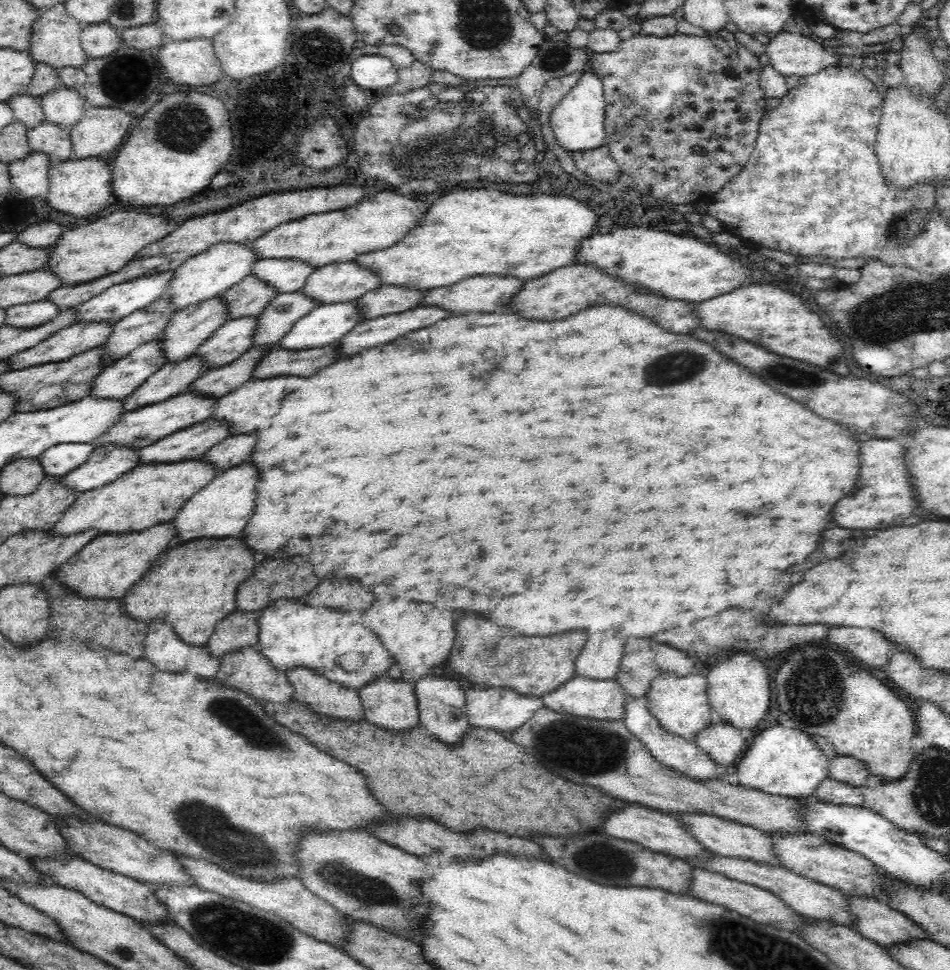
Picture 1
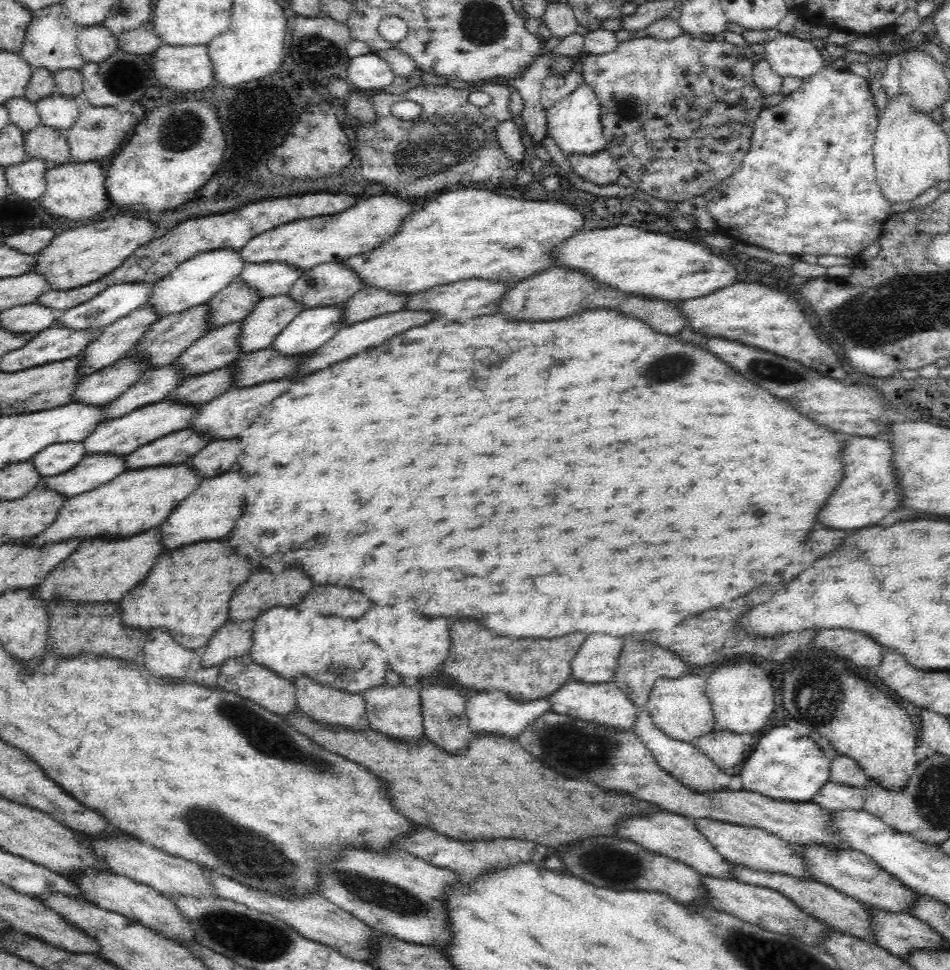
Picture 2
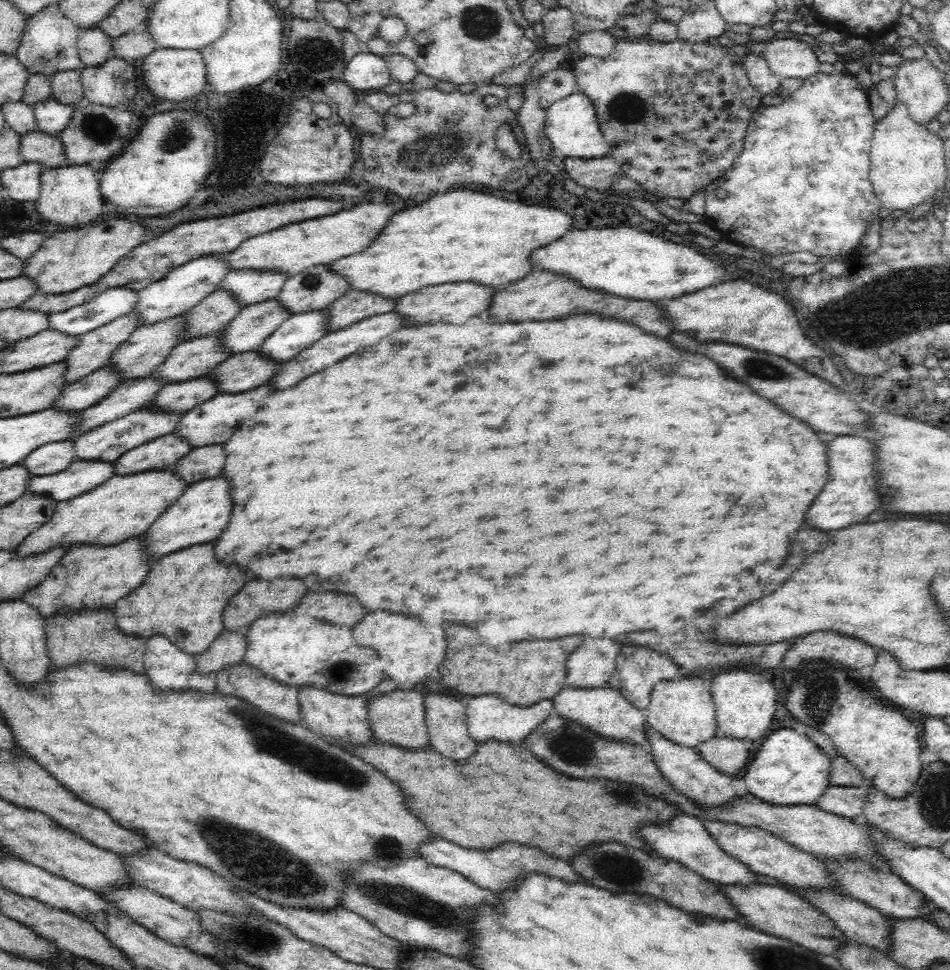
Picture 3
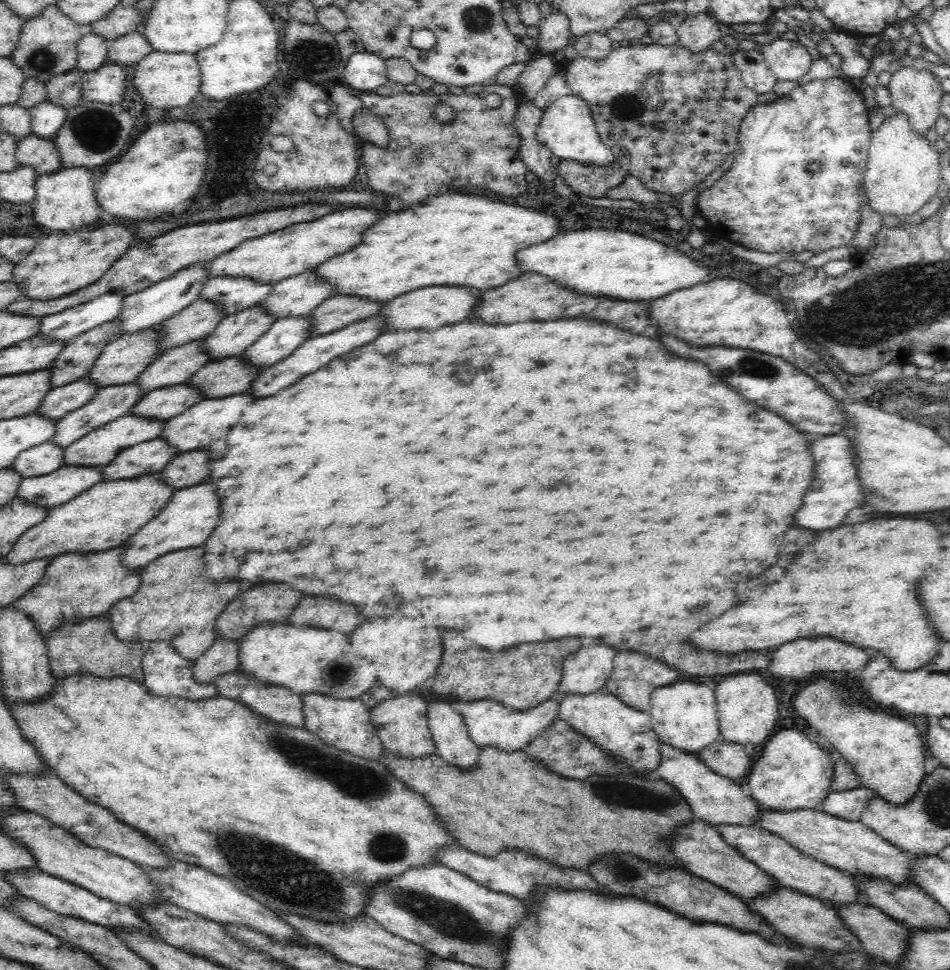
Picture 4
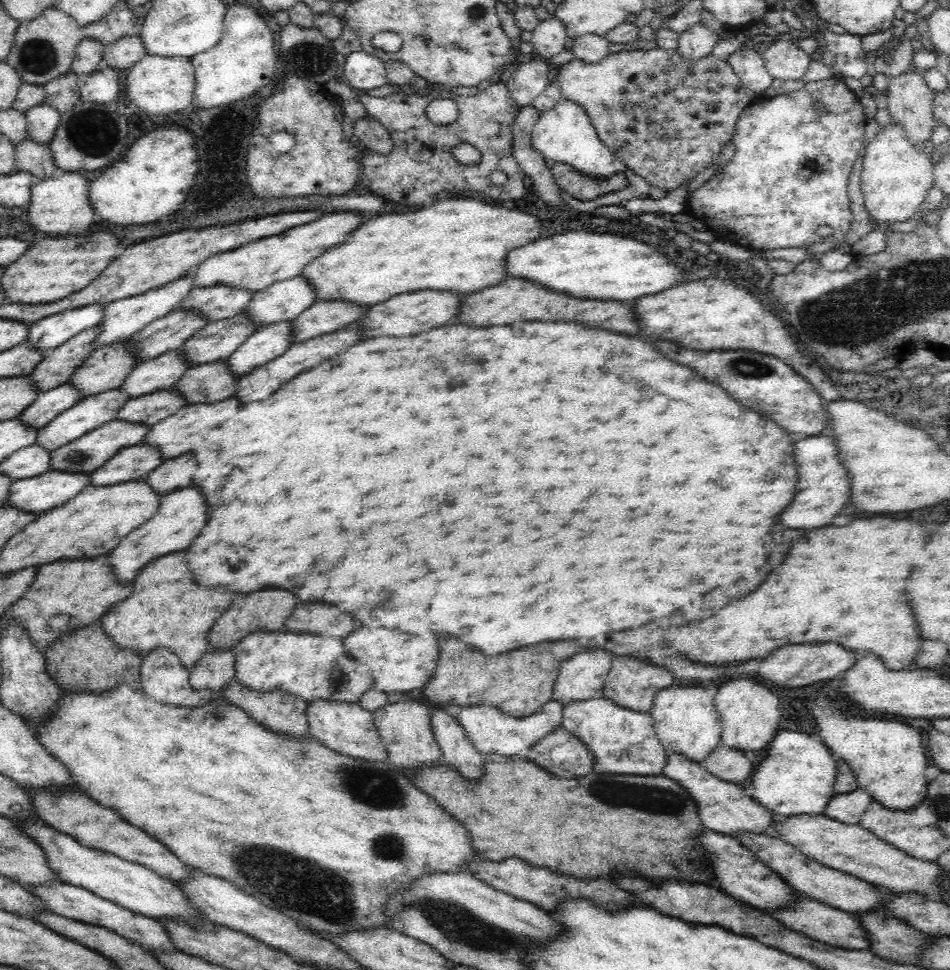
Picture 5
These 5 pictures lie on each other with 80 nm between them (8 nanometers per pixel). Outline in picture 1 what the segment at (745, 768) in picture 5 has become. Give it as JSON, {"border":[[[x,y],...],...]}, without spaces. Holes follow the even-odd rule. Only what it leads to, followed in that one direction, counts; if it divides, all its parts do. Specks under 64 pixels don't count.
{"border":[[[713,718],[693,740],[722,770],[729,769],[746,747],[740,729],[717,718]]]}

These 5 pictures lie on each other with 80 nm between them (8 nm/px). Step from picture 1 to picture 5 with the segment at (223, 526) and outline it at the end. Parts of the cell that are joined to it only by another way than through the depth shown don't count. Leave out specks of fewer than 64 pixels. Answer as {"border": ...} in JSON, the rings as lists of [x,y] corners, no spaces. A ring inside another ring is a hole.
{"border":[[[184,488],[184,490],[164,496],[158,514],[154,518],[149,518],[146,524],[127,534],[120,541],[120,545],[108,553],[110,554],[110,567],[116,579],[120,582],[132,582],[138,576],[140,568],[146,566],[150,560],[188,548],[200,536],[206,522],[208,522],[206,502],[200,490]]]}

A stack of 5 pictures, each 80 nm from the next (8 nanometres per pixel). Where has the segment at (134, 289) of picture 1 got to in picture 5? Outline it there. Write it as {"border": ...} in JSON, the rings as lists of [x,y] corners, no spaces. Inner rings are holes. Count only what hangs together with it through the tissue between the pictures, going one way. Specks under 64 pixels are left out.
{"border":[[[95,302],[75,309],[65,309],[31,323],[27,340],[36,350],[48,352],[68,342],[80,331],[98,326],[105,308],[112,302]]]}

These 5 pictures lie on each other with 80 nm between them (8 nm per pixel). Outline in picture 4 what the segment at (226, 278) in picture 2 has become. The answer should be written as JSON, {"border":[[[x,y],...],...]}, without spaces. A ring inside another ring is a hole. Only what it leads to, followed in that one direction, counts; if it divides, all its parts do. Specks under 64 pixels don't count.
{"border":[[[196,262],[188,268],[182,268],[174,273],[170,278],[166,278],[156,284],[141,290],[140,292],[130,294],[124,299],[122,310],[116,319],[121,320],[121,332],[123,334],[134,334],[138,330],[144,330],[163,323],[172,318],[187,306],[190,306],[196,299],[200,298],[200,292],[207,282],[214,278],[210,276],[210,270],[207,269],[206,262]]]}

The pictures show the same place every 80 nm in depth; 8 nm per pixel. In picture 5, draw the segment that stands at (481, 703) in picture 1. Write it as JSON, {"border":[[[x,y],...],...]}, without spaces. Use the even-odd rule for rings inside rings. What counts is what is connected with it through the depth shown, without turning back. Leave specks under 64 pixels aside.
{"border":[[[550,700],[545,705],[525,716],[506,714],[502,710],[496,710],[494,706],[458,706],[457,704],[443,705],[443,710],[455,715],[455,719],[463,726],[470,742],[481,753],[495,752],[502,756],[514,756],[523,754],[530,746],[534,746],[541,738],[550,733],[562,722],[563,704],[556,700]]]}

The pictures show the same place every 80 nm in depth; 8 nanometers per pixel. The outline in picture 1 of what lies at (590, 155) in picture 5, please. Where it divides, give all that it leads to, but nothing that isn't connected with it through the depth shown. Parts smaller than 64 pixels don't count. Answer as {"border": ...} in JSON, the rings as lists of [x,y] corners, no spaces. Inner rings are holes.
{"border":[[[584,71],[576,85],[552,111],[549,123],[557,144],[570,154],[575,151],[592,150],[606,143],[604,91],[600,76],[592,71]]]}

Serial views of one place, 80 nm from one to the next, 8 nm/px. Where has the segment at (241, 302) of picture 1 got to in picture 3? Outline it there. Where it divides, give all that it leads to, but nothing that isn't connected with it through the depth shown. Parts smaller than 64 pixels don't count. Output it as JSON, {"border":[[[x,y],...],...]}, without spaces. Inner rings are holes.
{"border":[[[218,288],[200,304],[185,312],[187,331],[185,338],[206,336],[223,330],[233,322],[246,305],[241,305],[239,298],[228,290]]]}

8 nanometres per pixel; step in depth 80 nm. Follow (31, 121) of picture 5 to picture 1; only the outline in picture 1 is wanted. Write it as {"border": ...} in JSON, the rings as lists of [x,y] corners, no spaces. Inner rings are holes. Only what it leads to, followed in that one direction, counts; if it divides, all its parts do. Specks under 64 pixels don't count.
{"border":[[[61,87],[40,98],[45,120],[62,126],[74,126],[85,112],[85,99],[72,88]]]}

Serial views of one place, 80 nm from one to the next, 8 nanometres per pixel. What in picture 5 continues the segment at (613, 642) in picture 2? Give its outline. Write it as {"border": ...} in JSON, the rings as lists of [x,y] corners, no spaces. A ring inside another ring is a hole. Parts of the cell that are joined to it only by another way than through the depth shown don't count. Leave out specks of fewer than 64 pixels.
{"border":[[[586,650],[564,660],[553,689],[552,700],[564,705],[599,696],[612,661],[613,654],[606,650]]]}

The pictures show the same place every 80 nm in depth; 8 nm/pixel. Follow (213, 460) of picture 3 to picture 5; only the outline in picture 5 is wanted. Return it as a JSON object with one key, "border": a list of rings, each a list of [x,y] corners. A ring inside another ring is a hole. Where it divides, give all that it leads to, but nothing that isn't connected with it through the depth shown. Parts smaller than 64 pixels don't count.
{"border":[[[184,454],[180,458],[164,460],[158,468],[147,474],[145,480],[152,488],[156,488],[158,494],[168,494],[178,488],[188,488],[192,484],[196,468],[198,464],[194,460],[194,454]]]}

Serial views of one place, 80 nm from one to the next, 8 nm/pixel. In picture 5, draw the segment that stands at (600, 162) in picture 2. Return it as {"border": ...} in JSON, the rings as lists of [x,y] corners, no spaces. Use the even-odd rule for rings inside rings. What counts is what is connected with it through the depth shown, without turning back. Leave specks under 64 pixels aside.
{"border":[[[556,163],[552,168],[554,178],[558,186],[564,192],[568,192],[570,196],[586,202],[586,200],[594,200],[598,196],[604,196],[608,192],[616,192],[622,190],[626,184],[626,175],[623,172],[610,174],[606,178],[596,178],[595,176],[586,176],[581,172],[577,172],[568,164]]]}

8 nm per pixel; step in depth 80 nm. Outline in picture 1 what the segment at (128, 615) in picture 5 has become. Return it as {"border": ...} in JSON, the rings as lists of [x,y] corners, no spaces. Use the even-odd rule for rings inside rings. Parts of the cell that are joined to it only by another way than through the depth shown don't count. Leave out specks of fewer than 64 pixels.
{"border":[[[200,538],[166,550],[156,564],[123,596],[132,618],[164,620],[182,640],[203,646],[210,640],[216,623],[236,610],[236,590],[252,576],[256,554],[236,538]]]}

